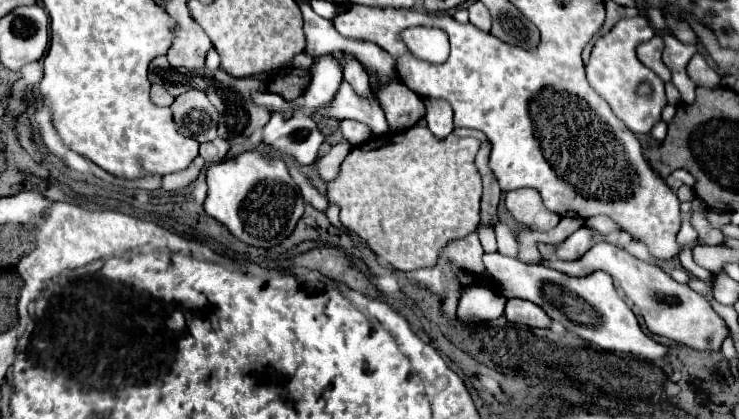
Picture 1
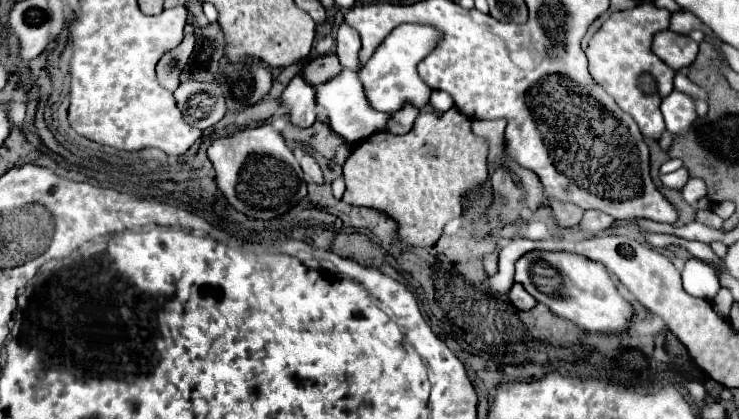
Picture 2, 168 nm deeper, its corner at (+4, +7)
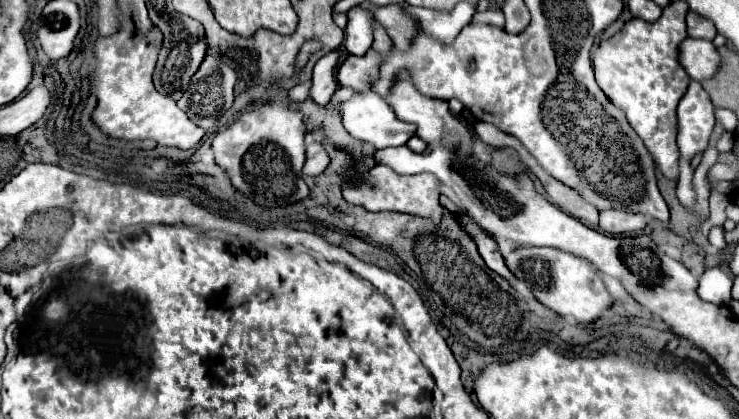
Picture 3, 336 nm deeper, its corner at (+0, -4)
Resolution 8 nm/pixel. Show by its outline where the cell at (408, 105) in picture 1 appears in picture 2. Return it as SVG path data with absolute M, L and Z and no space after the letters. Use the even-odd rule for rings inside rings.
M405 105L401 111L397 111L397 113L391 115L387 131L393 135L405 135L405 133L409 133L413 129L413 123L415 123L417 115L419 115L417 109L413 109L411 105Z

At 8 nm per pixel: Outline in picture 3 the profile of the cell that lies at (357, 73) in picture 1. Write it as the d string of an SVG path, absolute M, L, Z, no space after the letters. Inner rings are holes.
M351 8L347 16L349 22L345 28L345 50L353 56L365 56L373 44L373 14L369 10Z

